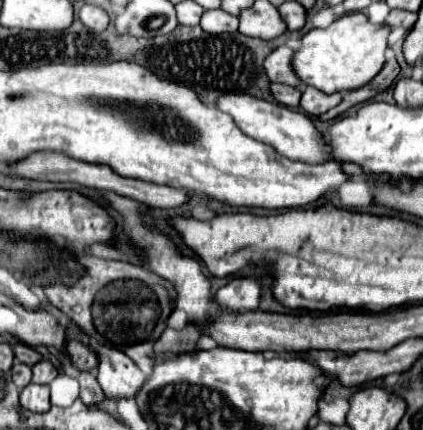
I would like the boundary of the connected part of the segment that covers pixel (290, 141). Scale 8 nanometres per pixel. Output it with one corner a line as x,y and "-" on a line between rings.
223,94
217,98
215,106
217,110
229,114
243,134
255,140
261,140
265,144
271,144
283,156
295,158
295,160
307,160
307,162
323,160
323,148
319,148
319,140
323,136
317,132
313,122
303,112
289,110
287,106
281,106
277,102
267,102
251,94

